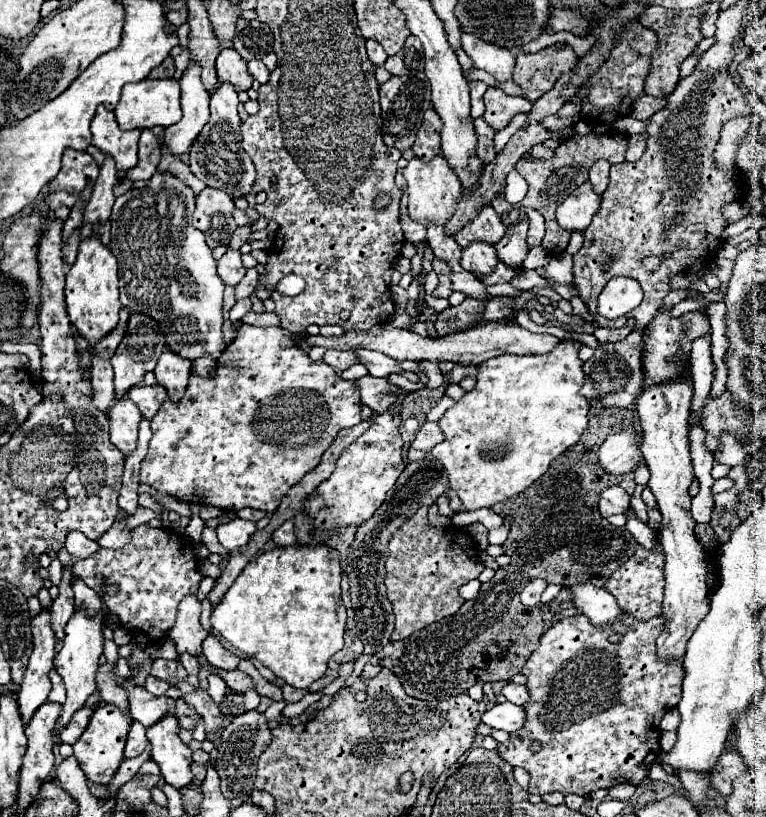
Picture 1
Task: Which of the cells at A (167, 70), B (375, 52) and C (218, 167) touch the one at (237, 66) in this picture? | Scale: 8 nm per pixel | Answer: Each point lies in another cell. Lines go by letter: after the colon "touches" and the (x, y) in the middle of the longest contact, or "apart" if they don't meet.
A: apart
B: apart
C: touches (229, 84)

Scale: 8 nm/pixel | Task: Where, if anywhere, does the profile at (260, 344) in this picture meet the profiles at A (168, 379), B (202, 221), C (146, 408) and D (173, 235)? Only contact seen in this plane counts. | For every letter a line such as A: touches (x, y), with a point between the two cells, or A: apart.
A: touches (184, 391)
B: apart
C: touches (159, 407)
D: touches (222, 351)

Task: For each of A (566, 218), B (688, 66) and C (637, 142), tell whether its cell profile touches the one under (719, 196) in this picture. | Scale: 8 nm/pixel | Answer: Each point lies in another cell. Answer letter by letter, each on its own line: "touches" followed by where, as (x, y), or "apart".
A: touches (594, 215)
B: touches (687, 76)
C: touches (642, 153)

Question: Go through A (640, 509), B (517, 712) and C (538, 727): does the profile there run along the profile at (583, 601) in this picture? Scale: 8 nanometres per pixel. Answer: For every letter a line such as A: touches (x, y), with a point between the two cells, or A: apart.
A: apart
B: apart
C: touches (600, 627)

